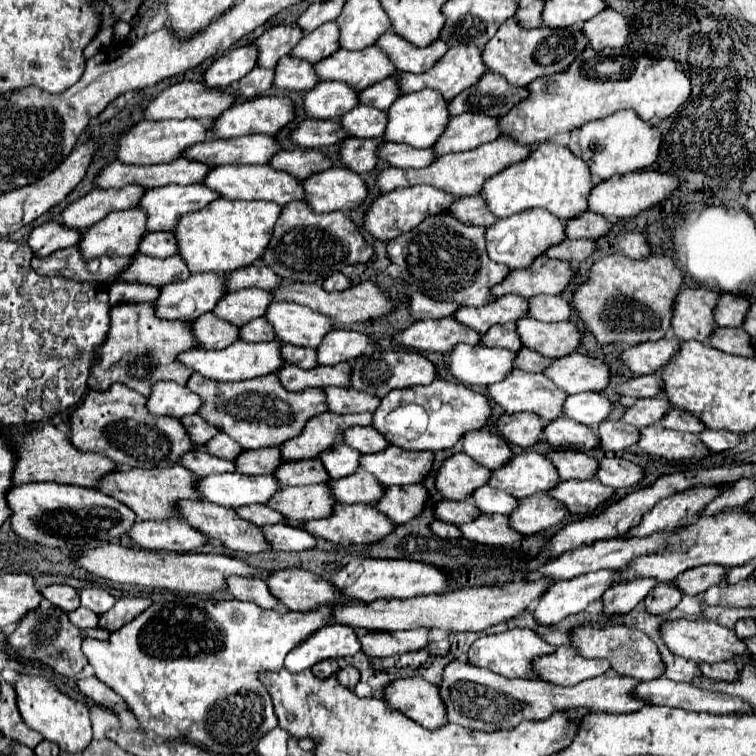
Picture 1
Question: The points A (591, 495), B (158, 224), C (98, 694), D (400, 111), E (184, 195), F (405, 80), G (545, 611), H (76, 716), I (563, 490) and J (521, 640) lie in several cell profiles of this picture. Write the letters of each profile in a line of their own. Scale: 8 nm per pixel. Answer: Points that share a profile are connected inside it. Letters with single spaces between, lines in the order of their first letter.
A I
B E
C
D
F
G
H
J

